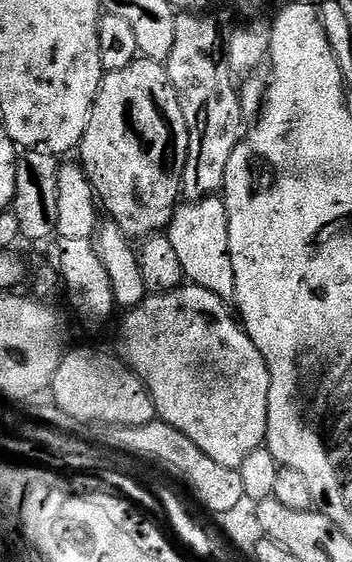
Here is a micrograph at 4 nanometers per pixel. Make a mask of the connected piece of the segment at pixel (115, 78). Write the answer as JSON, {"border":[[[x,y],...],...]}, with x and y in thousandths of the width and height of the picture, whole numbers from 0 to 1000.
{"border":[[[395,105],[378,109],[364,119],[352,119],[352,126],[318,126],[298,132],[290,139],[290,151],[278,158],[278,173],[267,180],[267,189],[256,199],[256,217],[233,242],[233,256],[227,260],[227,292],[233,302],[241,304],[244,315],[261,326],[276,356],[284,359],[287,370],[295,374],[321,399],[341,404],[341,411],[372,425],[412,425],[480,409],[483,393],[494,388],[494,374],[511,363],[511,338],[517,335],[517,308],[528,301],[528,278],[540,267],[540,242],[534,240],[534,226],[523,212],[523,198],[506,181],[500,162],[489,155],[483,137],[472,132],[472,119],[455,109],[420,109]]]}

